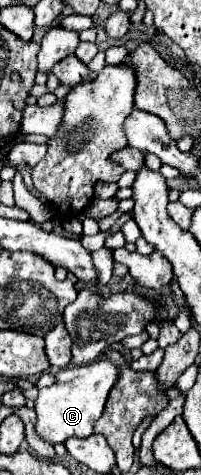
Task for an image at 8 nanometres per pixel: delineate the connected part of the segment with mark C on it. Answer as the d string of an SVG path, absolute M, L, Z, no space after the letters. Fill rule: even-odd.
M94 361L90 365L68 365L56 373L56 381L50 387L38 389L36 397L36 433L56 445L70 437L88 437L92 427L104 411L106 397L118 381L118 367L110 361Z

